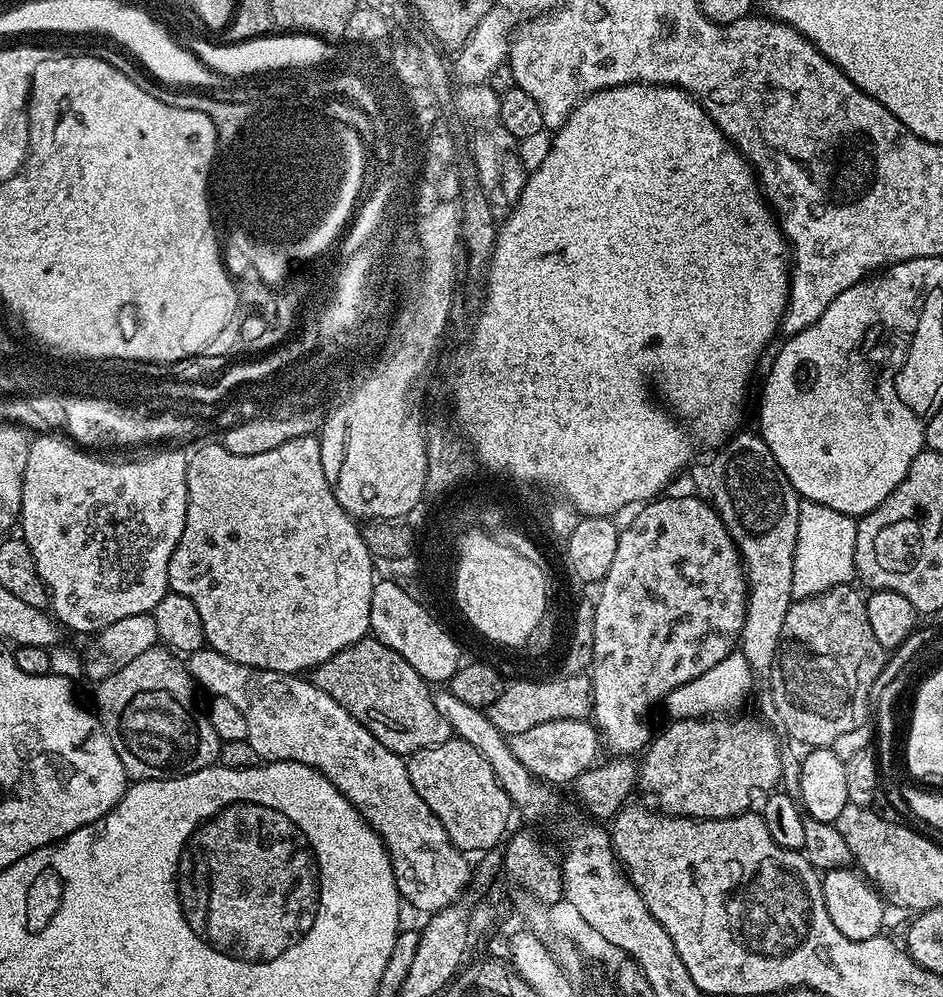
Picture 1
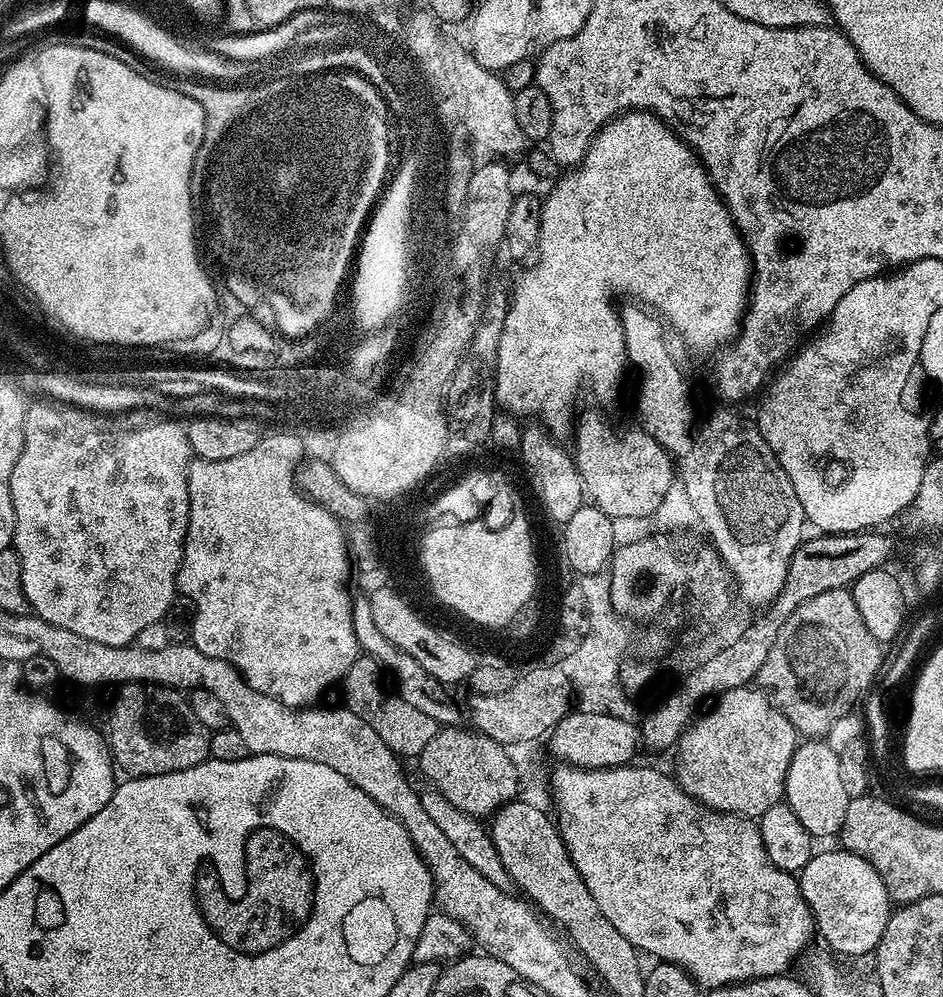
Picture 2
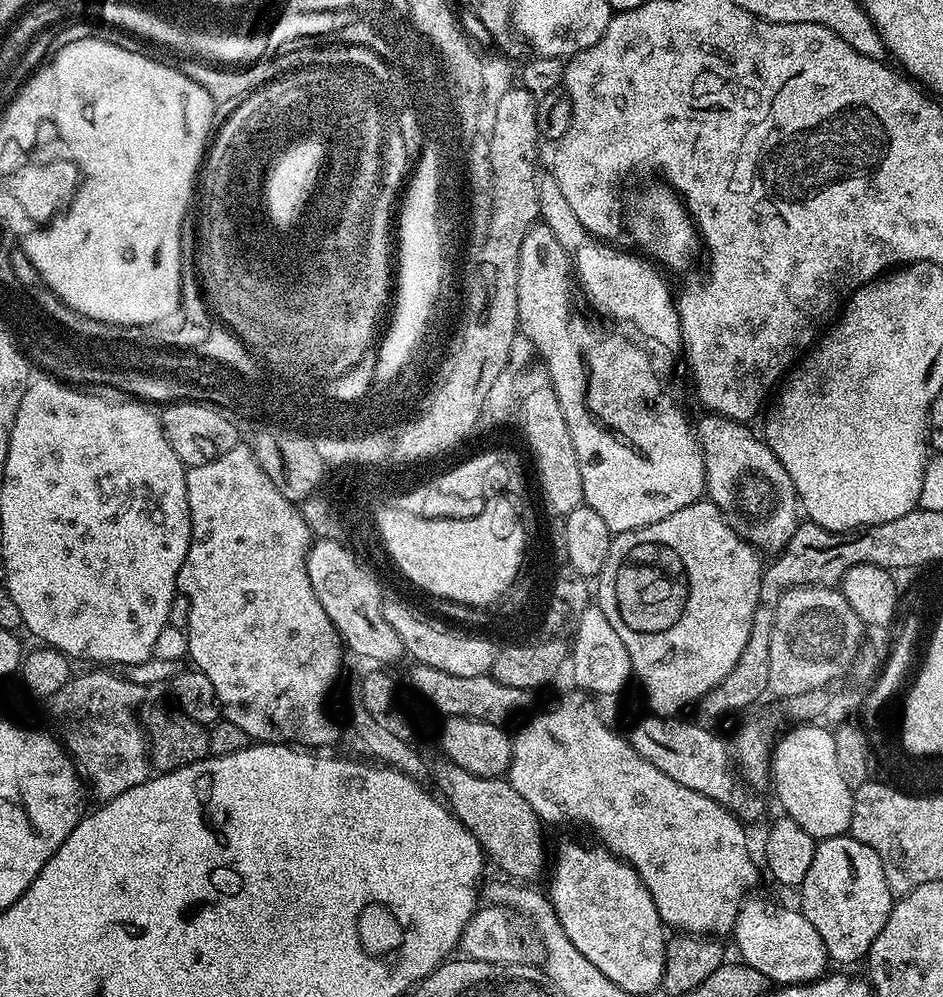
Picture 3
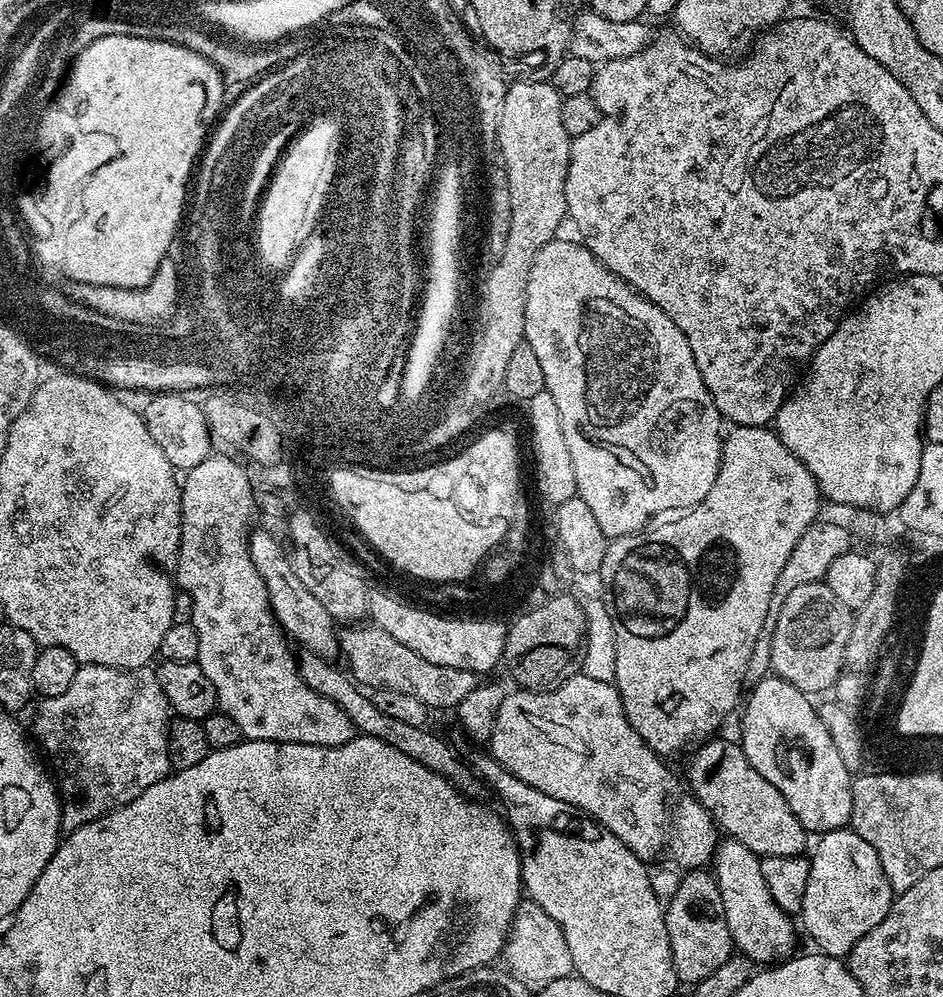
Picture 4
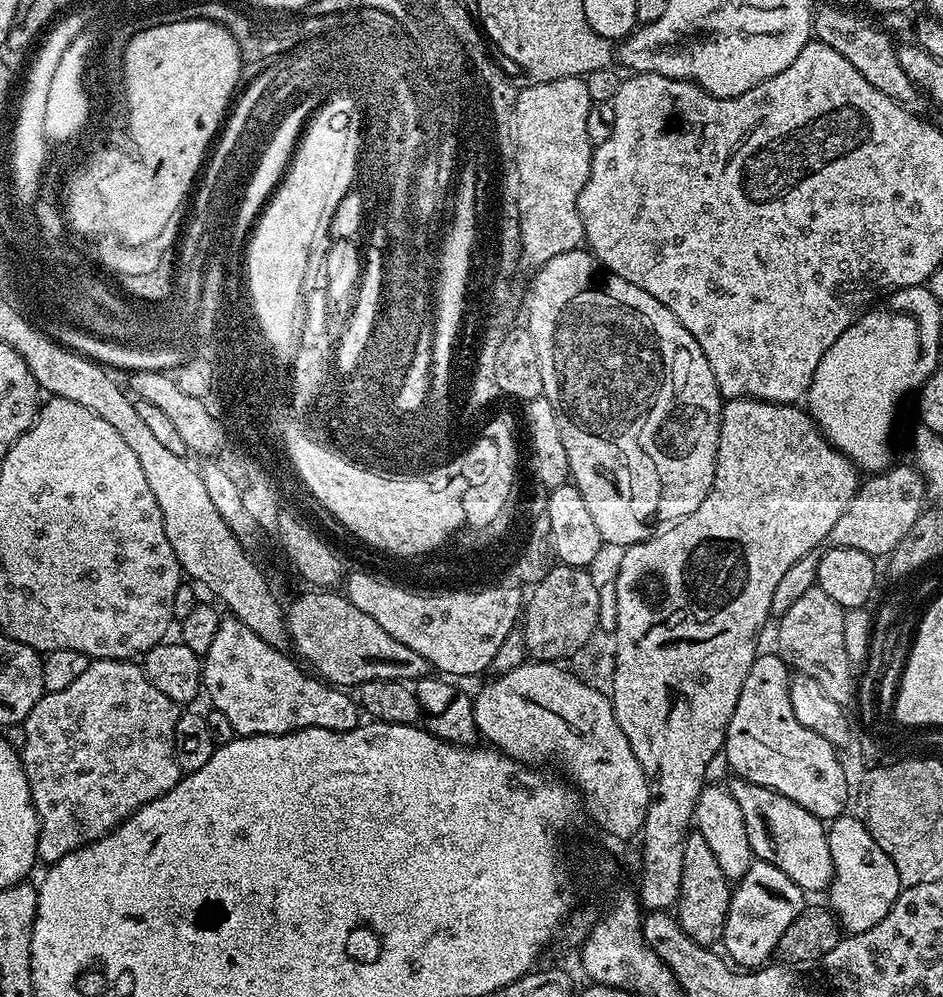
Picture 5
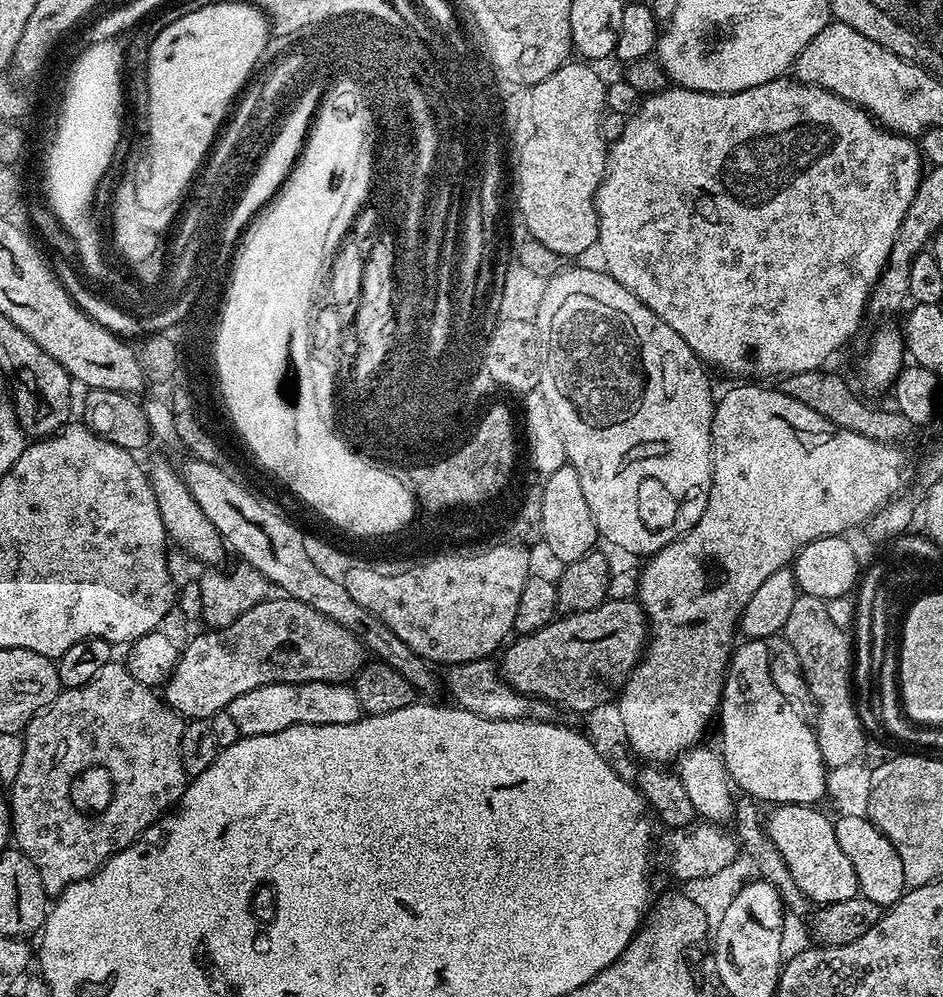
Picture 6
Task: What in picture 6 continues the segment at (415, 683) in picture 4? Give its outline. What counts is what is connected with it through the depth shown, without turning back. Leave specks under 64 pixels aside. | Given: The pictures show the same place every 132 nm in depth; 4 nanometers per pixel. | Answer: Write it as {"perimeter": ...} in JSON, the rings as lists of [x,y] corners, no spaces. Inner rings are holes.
{"perimeter":[[[265,598],[261,604],[246,610],[230,626],[204,630],[187,645],[183,645],[180,660],[174,666],[174,674],[162,686],[164,700],[188,720],[208,720],[215,712],[227,709],[238,694],[246,694],[256,690],[258,686],[267,684],[339,684],[348,682],[366,663],[366,649],[360,639],[334,622],[334,618],[326,618],[318,610],[306,606],[306,602],[279,598]]]}

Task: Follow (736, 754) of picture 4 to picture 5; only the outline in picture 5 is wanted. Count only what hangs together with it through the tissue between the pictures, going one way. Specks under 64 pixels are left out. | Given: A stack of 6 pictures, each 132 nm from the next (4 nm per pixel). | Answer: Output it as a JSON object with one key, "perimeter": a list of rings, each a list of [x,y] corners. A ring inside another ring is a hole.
{"perimeter":[[[739,778],[733,781],[730,791],[734,802],[738,802],[738,810],[742,810],[742,822],[746,822],[746,838],[750,838],[753,857],[765,860],[770,866],[778,866],[778,870],[782,870],[782,874],[803,888],[805,893],[823,893],[832,883],[832,863],[825,821],[810,814],[810,810],[798,806],[798,802],[766,786],[758,786]]]}

